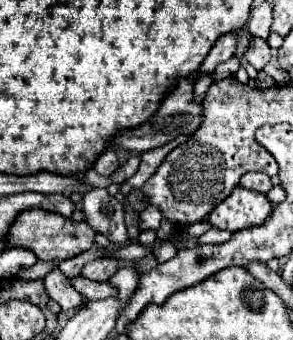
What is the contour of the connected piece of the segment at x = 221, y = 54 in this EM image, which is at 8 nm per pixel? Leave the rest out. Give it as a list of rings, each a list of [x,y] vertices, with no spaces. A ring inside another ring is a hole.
[[[229,33],[229,35],[223,35],[217,39],[215,47],[211,49],[211,53],[205,57],[199,73],[211,73],[215,71],[215,67],[227,59],[231,59],[235,55],[235,49],[237,49],[237,33]]]

